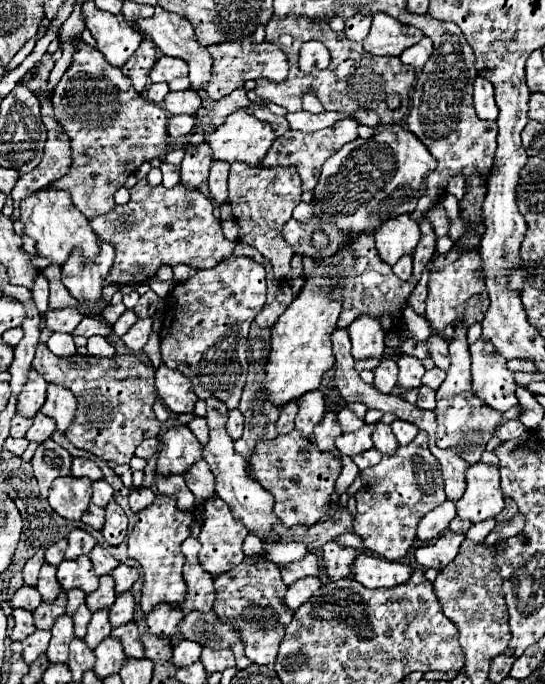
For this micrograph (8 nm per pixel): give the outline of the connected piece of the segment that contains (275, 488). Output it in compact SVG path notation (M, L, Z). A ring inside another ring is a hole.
M300 431L278 435L272 441L260 441L248 459L252 465L252 477L274 497L274 513L286 527L314 525L332 513L330 495L334 483L342 471L340 455L324 453L318 449L312 435L302 437Z

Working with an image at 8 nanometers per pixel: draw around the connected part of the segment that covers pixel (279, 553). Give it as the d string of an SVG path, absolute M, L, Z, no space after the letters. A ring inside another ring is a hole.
M278 543L276 549L266 549L266 557L272 559L276 565L288 565L294 561L300 561L308 553L302 543Z

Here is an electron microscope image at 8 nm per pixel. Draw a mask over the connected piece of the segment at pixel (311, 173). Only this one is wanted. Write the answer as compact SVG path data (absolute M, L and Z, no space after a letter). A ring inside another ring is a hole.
M344 119L344 121L338 121L336 125L328 127L328 129L322 129L322 131L316 131L316 133L300 133L300 131L288 131L284 137L278 137L268 155L264 157L262 165L294 165L300 173L300 179L302 181L302 190L310 191L316 187L318 183L318 177L322 173L322 165L324 161L334 155L338 149L342 149L348 141L356 139L358 137L358 123L354 119Z

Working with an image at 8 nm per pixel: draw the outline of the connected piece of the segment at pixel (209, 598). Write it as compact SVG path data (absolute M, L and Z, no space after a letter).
M188 537L182 543L182 553L186 557L182 575L188 587L188 593L180 605L182 613L190 611L210 611L214 605L214 579L210 573L204 573L202 565L198 563L198 551L200 551L200 541L194 537Z

